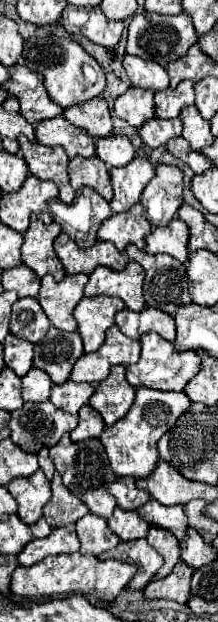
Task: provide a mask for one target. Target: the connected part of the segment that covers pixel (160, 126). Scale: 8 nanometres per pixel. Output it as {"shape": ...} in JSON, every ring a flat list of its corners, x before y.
{"shape":[[152,117,150,121,146,121,140,129,138,129,142,141,156,149,156,147,162,147,168,143,168,139,176,137,182,133,182,121,176,117,176,119,158,119,158,117]]}

